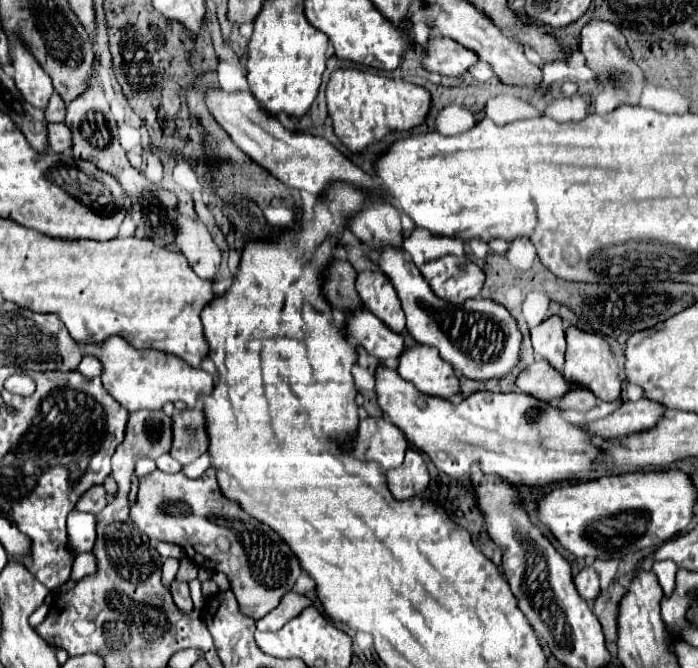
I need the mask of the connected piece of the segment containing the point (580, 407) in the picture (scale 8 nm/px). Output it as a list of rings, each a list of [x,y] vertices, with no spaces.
[[[572,386],[572,388],[568,390],[568,394],[564,394],[564,396],[556,402],[556,406],[558,406],[560,410],[572,408],[572,410],[578,410],[578,412],[588,412],[590,408],[596,406],[596,396],[594,396],[588,388]]]

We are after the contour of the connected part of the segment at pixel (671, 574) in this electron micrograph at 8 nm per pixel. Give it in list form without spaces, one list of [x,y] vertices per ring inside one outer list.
[[[668,560],[656,562],[656,564],[652,566],[652,572],[656,574],[656,578],[658,578],[658,582],[660,582],[662,590],[664,590],[664,596],[672,596],[672,592],[674,592],[676,570],[678,570],[678,566],[676,566],[674,562],[668,562]]]

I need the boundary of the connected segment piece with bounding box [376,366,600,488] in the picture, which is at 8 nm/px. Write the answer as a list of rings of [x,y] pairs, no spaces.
[[[382,366],[376,374],[376,394],[380,408],[390,416],[390,422],[396,424],[414,448],[422,450],[438,470],[448,474],[450,478],[470,478],[472,470],[470,466],[476,462],[480,466],[480,472],[488,476],[498,476],[514,486],[548,486],[562,482],[562,478],[588,472],[594,468],[596,458],[600,456],[600,450],[590,444],[590,432],[584,428],[570,424],[562,418],[562,412],[538,398],[526,396],[522,392],[510,392],[510,394],[494,394],[494,392],[474,392],[466,398],[436,398],[426,396],[420,390],[414,388],[414,384],[402,380],[396,370]]]

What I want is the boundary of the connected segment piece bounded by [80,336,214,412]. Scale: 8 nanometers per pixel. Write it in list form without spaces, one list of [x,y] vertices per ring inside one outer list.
[[[110,336],[104,344],[88,344],[80,348],[82,354],[94,352],[94,356],[102,364],[102,384],[118,400],[128,412],[134,410],[160,410],[166,402],[182,400],[186,406],[196,406],[198,396],[212,392],[214,382],[212,376],[204,370],[194,370],[184,364],[180,358],[158,352],[158,350],[136,350],[128,342],[120,340],[120,336]]]

